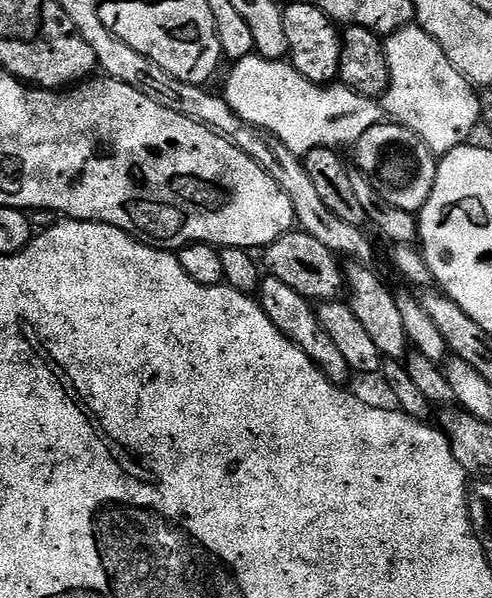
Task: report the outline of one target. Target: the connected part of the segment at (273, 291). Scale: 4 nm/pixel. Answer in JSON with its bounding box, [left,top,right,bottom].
[258,276,350,384]

